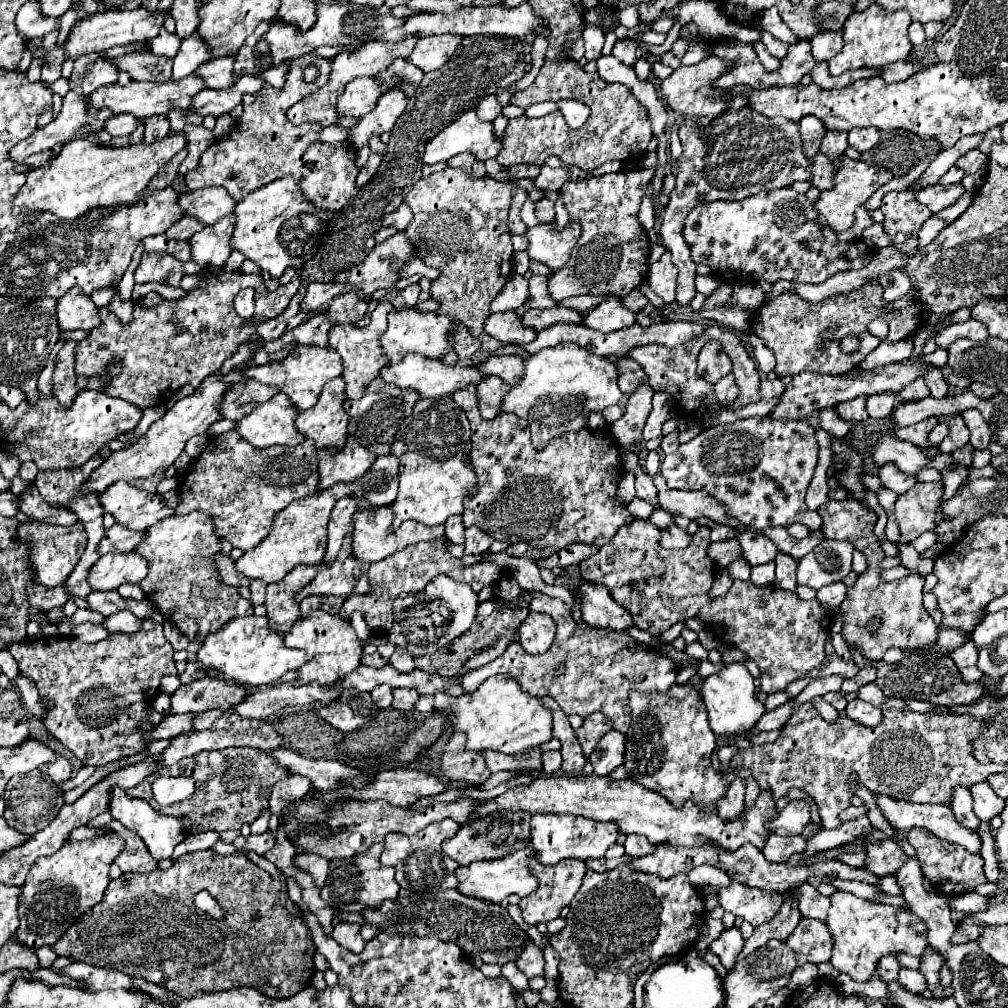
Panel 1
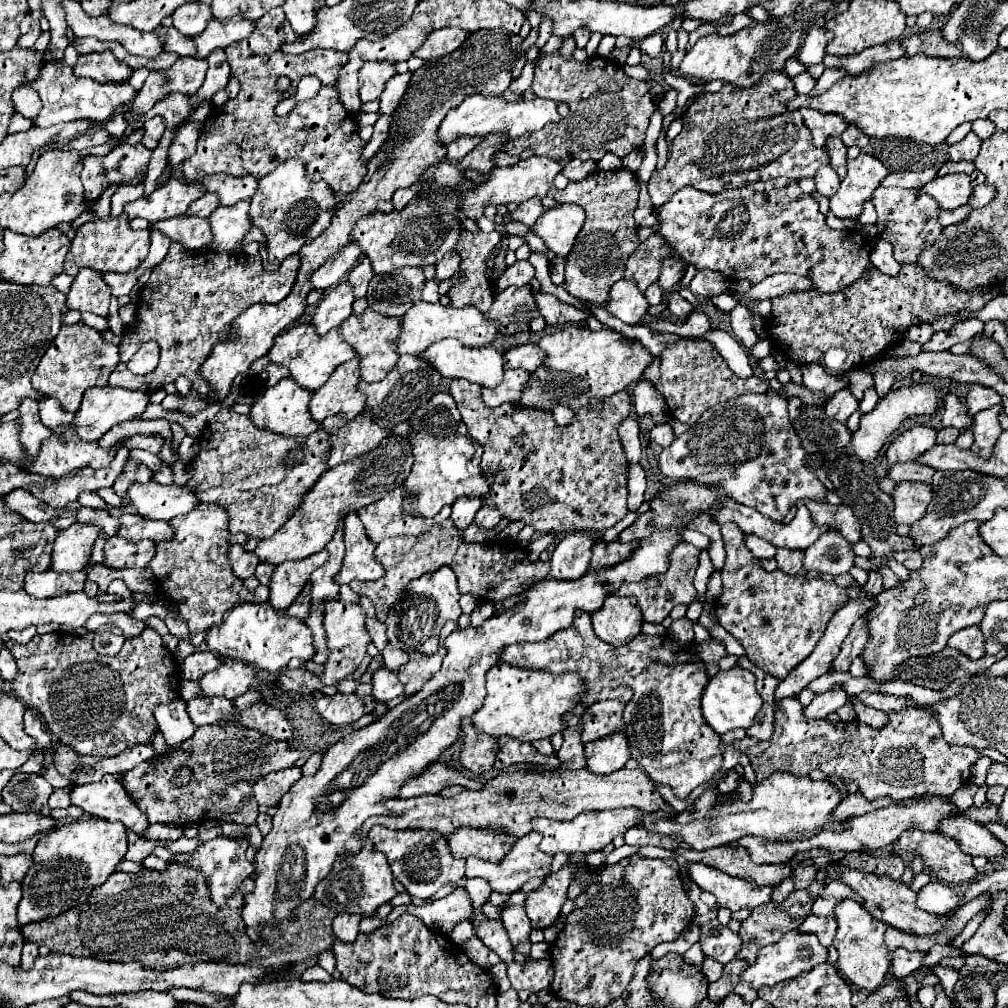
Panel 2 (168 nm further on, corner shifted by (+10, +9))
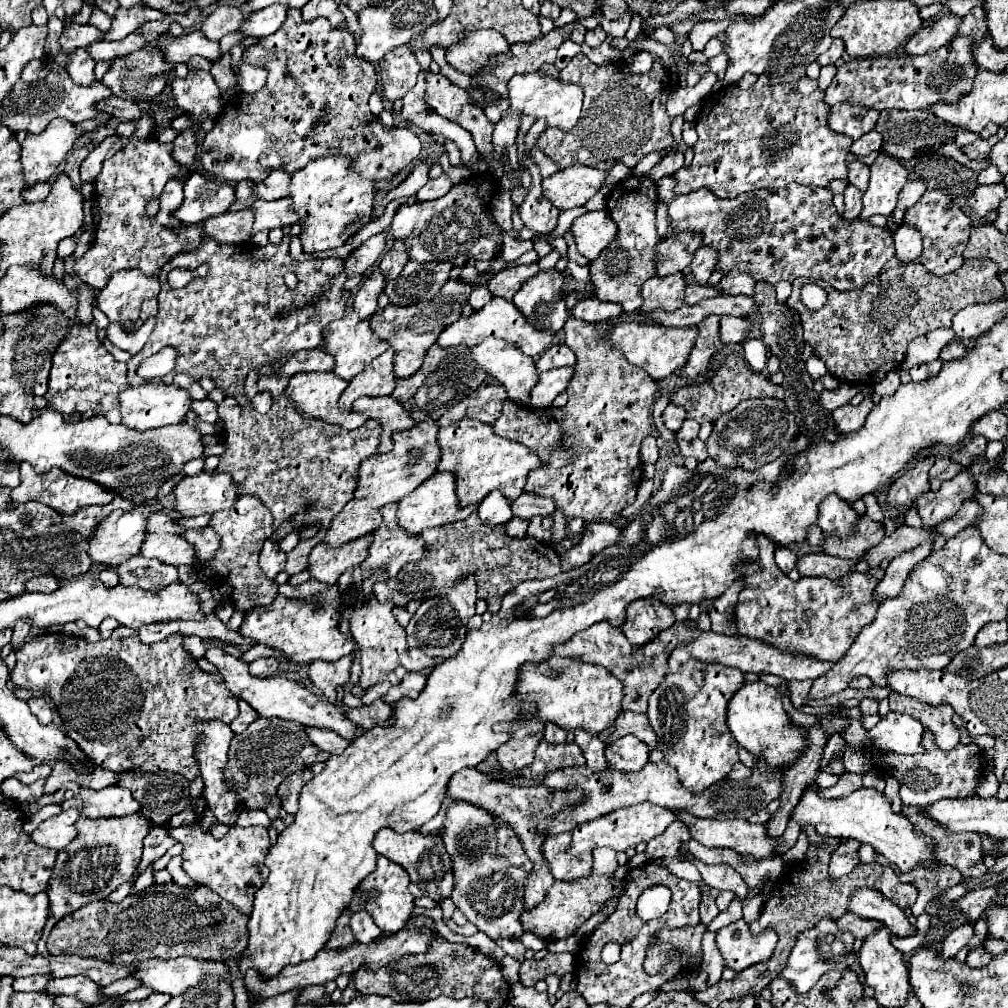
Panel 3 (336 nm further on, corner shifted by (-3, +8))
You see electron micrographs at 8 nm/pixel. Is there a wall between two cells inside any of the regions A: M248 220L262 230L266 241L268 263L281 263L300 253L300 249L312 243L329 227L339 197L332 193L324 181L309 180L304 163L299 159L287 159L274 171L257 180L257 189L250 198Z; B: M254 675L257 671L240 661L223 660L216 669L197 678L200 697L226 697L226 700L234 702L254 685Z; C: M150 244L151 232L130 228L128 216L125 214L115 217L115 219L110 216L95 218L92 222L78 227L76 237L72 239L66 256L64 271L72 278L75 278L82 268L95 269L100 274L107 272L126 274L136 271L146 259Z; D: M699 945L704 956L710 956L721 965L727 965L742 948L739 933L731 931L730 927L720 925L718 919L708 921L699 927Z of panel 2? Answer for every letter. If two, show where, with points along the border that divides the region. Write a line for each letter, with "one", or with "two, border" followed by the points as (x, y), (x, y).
A: one
B: one
C: one
D: one

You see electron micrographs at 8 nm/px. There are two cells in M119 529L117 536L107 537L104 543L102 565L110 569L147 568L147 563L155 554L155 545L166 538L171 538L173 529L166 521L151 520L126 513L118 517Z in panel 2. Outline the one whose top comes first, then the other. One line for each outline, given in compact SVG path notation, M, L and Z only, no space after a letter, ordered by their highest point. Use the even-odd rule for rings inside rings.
M135 514L120 515L118 522L117 536L128 541L151 540L159 543L166 538L171 538L173 534L173 529L166 521L151 520Z
M107 537L104 543L102 565L110 569L147 568L155 554L155 541L128 541L122 537Z

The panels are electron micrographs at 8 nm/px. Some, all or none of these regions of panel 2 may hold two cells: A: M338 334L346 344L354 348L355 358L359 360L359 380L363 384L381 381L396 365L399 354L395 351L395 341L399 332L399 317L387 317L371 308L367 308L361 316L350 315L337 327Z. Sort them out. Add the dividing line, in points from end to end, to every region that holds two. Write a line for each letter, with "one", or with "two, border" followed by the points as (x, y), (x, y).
A: one

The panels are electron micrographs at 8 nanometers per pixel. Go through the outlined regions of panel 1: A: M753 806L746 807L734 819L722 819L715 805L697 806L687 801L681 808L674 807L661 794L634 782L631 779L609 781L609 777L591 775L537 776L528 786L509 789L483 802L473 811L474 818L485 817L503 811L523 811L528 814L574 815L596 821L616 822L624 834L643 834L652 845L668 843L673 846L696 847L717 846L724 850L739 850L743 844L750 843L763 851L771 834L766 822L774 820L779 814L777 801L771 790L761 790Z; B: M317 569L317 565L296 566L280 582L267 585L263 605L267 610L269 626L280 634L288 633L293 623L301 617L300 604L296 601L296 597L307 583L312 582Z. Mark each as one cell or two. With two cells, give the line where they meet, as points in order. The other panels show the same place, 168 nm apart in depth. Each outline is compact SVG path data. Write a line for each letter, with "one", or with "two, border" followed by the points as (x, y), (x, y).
A: one
B: one

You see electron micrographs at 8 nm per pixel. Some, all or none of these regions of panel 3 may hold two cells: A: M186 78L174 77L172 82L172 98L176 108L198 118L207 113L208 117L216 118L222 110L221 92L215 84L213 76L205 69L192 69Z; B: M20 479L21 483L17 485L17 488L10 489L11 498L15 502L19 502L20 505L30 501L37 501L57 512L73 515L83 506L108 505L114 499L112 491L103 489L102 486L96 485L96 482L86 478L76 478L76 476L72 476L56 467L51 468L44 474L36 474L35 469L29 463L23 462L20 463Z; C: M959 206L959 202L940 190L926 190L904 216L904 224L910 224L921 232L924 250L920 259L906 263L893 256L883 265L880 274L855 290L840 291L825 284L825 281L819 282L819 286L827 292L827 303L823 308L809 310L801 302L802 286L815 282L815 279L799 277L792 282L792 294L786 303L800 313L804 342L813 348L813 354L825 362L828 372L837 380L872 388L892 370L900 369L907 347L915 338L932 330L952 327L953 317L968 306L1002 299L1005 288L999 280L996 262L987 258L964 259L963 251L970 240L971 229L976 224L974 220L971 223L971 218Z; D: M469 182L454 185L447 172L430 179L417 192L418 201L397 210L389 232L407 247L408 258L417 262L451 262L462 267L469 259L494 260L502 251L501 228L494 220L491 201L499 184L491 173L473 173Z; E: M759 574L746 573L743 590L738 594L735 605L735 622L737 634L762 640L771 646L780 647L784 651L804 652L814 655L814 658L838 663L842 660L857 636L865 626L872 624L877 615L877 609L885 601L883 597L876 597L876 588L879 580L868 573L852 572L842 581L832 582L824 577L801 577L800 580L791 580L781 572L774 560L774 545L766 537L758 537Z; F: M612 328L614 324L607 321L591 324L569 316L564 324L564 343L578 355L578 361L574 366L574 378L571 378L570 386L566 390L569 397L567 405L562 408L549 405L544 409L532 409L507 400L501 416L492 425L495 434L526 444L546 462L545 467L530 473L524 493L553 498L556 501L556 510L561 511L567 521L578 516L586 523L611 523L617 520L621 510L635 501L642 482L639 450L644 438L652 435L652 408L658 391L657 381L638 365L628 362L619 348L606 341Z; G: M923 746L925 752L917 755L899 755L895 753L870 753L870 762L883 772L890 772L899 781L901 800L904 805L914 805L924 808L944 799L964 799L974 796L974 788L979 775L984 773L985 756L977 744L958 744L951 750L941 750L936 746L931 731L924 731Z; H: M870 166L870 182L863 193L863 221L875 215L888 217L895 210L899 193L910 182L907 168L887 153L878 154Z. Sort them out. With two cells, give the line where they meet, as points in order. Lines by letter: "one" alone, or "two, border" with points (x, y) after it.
A: one
B: one
C: two, border (963, 258), (960, 266), (942, 275), (931, 273), (920, 263), (919, 259)
D: two, border (453, 184), (443, 195), (429, 200), (418, 201)
E: one
F: one
G: one
H: one

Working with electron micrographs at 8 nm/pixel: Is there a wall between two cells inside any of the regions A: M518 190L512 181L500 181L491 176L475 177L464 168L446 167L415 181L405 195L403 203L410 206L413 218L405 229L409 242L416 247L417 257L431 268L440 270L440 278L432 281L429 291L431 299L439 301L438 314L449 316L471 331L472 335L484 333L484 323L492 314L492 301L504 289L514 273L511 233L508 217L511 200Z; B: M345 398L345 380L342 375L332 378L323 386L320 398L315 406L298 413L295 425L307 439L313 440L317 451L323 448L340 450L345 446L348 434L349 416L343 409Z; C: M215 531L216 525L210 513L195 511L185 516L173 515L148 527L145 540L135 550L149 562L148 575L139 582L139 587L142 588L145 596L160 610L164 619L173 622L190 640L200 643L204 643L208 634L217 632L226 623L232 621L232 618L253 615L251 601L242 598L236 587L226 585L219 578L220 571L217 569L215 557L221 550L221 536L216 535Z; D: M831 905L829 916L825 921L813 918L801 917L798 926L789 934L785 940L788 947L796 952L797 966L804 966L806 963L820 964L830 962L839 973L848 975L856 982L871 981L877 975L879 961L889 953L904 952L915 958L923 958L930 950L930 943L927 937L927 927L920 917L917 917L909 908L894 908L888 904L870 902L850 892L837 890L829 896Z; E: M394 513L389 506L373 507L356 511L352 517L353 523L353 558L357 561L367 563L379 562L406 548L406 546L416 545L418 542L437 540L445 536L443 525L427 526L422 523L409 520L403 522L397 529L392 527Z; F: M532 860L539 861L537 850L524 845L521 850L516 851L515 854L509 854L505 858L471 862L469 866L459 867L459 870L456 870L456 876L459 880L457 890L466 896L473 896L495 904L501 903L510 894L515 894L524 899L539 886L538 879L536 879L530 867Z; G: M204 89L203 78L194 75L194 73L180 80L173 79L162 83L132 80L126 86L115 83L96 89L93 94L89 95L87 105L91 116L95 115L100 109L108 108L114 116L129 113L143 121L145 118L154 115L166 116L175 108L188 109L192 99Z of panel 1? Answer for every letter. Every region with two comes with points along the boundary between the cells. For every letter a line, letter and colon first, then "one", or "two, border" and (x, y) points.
A: one
B: one
C: one
D: two, border (825, 921), (832, 936), (829, 960)
E: one
F: one
G: one

